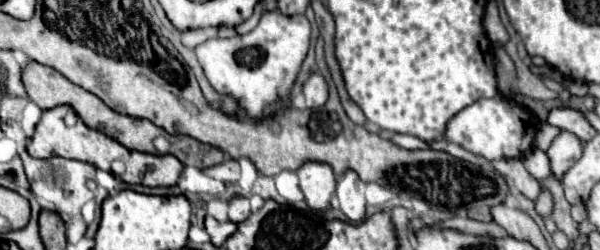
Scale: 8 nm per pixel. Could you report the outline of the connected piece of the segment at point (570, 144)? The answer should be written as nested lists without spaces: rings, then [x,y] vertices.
[[[560,131],[560,135],[552,141],[546,153],[552,163],[552,173],[558,179],[566,169],[570,169],[582,157],[582,141],[570,131]]]

